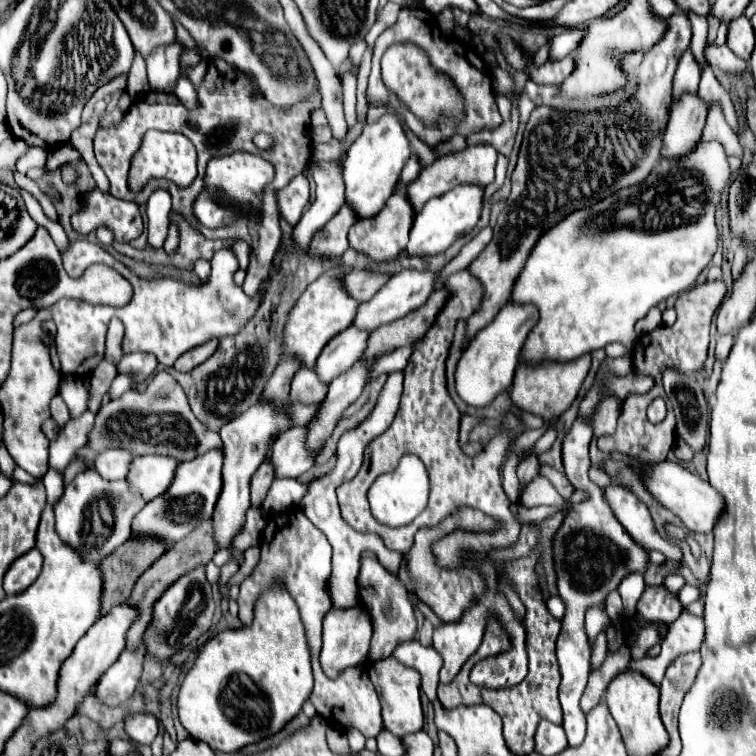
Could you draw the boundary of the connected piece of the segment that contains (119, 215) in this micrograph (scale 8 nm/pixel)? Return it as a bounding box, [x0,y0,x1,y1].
[72,189,142,241]

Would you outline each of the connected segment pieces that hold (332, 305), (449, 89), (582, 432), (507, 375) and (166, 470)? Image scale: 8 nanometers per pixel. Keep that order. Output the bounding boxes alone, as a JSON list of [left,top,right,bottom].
[[282,267,358,369],[382,43,464,125],[554,385,648,747],[454,303,538,409],[128,455,176,501]]

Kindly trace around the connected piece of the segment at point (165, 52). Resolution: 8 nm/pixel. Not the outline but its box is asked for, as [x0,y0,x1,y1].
[146,43,182,91]

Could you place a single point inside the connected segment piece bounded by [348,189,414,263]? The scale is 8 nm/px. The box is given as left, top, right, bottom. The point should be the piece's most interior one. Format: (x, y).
(381, 238)

